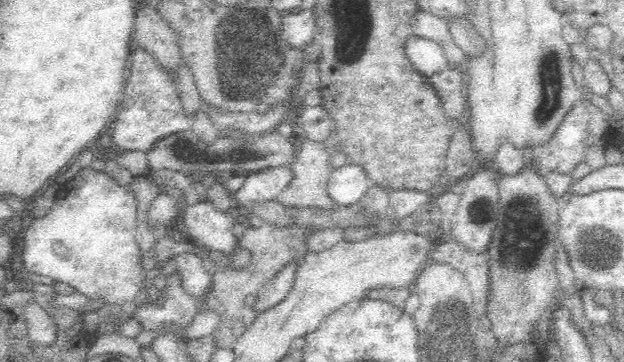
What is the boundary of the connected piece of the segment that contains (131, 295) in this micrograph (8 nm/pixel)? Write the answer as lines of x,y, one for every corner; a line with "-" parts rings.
81,170
76,177
59,186
59,198
53,210
27,223
22,248
23,266
27,274
51,277
56,282
67,284
77,292
87,296
99,296
102,302
141,302
142,293
147,285
148,275
142,269
142,257
135,241
137,228
137,195
132,184
120,185
107,173
95,170

